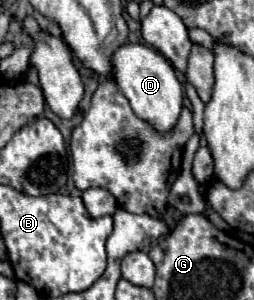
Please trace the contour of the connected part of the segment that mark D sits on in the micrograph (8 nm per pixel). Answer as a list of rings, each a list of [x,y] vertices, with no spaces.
[[[126,42],[112,54],[112,70],[118,88],[128,98],[134,114],[150,122],[156,130],[170,132],[182,110],[182,86],[168,60],[146,44]]]

